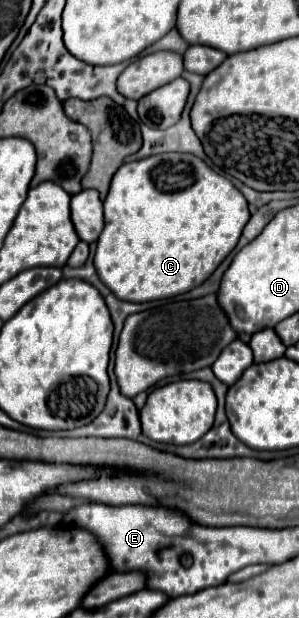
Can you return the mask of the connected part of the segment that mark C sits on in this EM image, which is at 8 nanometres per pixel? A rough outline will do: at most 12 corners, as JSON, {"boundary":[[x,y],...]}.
{"boundary":[[195,154],[125,162],[95,268],[127,302],[185,294],[245,196]]}

